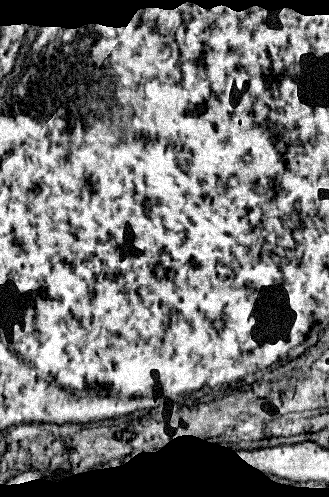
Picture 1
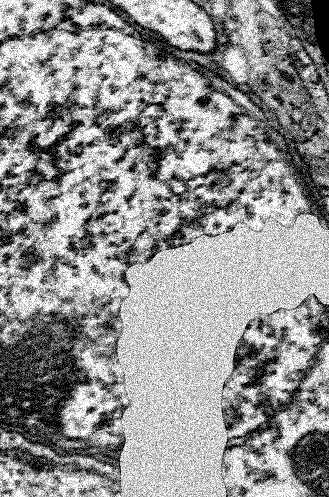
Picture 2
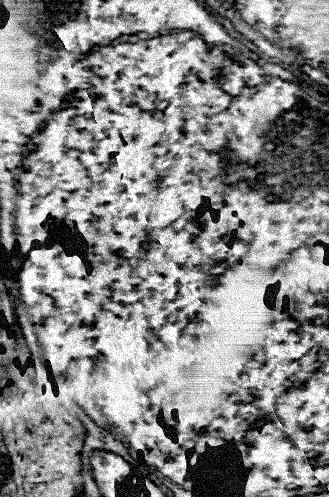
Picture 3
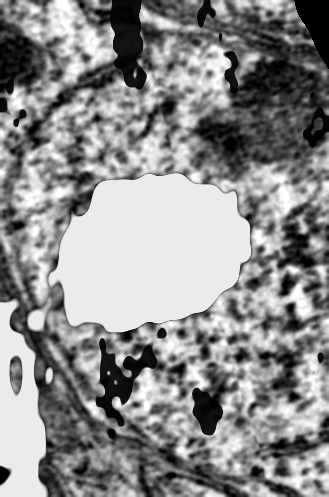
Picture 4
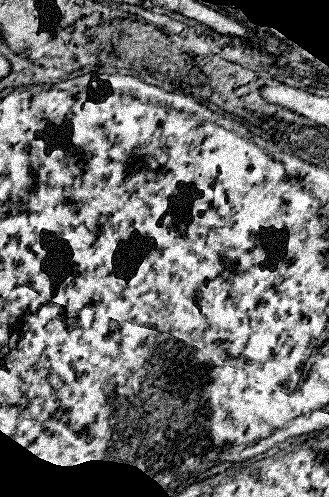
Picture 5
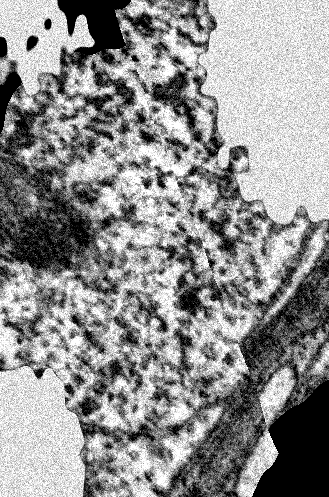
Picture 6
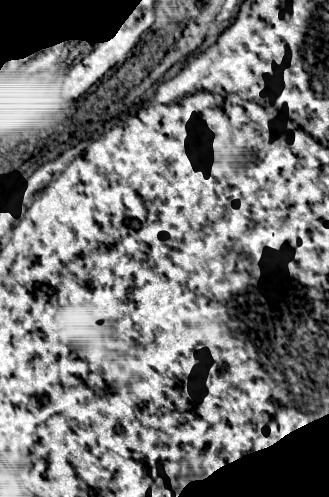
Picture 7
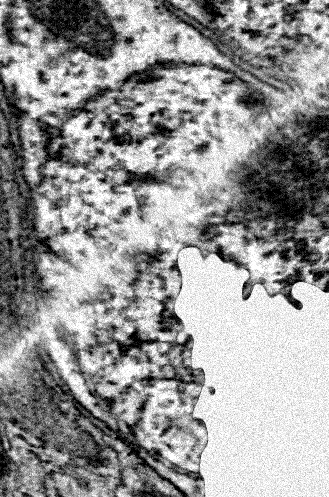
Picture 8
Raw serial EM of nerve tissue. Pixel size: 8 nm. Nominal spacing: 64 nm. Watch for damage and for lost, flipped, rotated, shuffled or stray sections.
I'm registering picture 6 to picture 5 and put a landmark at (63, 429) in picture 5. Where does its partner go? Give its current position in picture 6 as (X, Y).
(23, 114)

